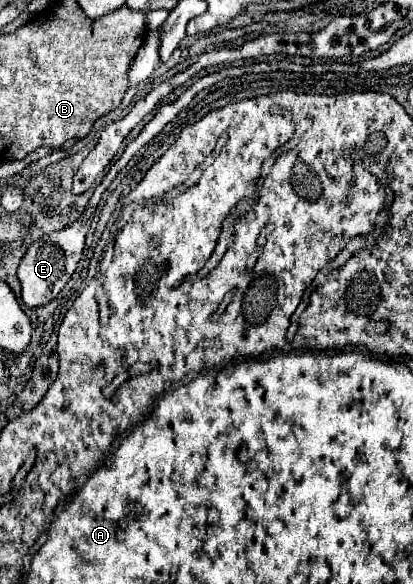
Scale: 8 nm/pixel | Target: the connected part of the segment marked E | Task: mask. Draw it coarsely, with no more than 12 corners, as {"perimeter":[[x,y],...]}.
{"perimeter":[[88,225],[34,241],[18,279],[24,305],[50,303],[76,271]]}

